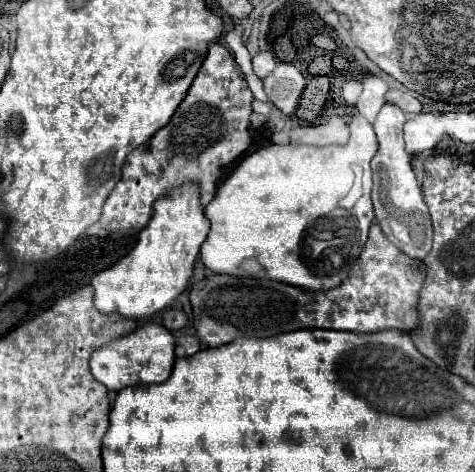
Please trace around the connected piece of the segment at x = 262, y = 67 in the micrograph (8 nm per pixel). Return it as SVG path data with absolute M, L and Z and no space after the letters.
M259 51L257 57L253 57L253 71L255 71L255 75L257 75L261 81L263 81L269 73L273 73L275 65L277 65L277 57L275 57L275 53L271 53L271 51Z

